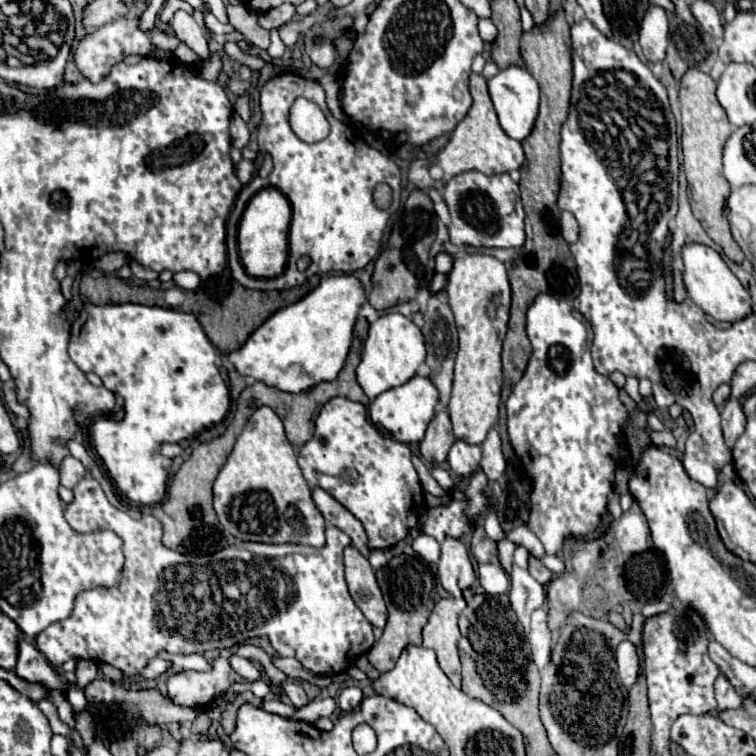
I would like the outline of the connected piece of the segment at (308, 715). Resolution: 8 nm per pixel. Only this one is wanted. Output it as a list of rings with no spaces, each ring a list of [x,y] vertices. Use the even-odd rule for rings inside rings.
[[[322,698],[322,700],[312,700],[304,708],[296,710],[296,714],[292,718],[312,724],[316,718],[329,717],[334,710],[336,710],[336,700],[334,698]]]

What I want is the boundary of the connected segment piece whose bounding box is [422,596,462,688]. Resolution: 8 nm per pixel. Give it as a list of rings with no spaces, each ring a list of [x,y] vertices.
[[[450,596],[440,602],[436,602],[428,624],[422,630],[424,646],[432,648],[438,656],[438,662],[444,670],[444,674],[452,680],[452,684],[460,686],[460,658],[458,658],[458,614],[460,604]]]

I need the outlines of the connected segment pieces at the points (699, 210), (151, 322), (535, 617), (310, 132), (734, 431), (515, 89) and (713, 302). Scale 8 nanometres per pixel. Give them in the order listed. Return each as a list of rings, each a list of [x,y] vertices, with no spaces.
[[[690,68],[684,74],[682,86],[680,86],[680,102],[682,102],[682,152],[684,152],[684,172],[690,184],[690,204],[700,220],[702,228],[708,232],[708,236],[724,250],[724,254],[736,262],[742,264],[744,252],[740,250],[738,242],[730,234],[728,220],[724,216],[726,198],[730,194],[730,184],[722,174],[722,148],[732,134],[728,116],[724,116],[724,108],[720,108],[720,102],[716,100],[716,82],[696,70]]]
[[[86,304],[78,320],[72,324],[68,354],[82,372],[98,374],[110,392],[124,398],[124,418],[120,422],[106,422],[98,436],[98,430],[94,428],[94,436],[90,436],[98,456],[100,436],[104,436],[102,462],[118,492],[138,506],[160,504],[166,496],[166,480],[170,470],[170,458],[160,454],[160,446],[164,442],[178,442],[194,436],[210,424],[220,422],[228,412],[228,390],[220,376],[222,356],[210,344],[200,322],[192,314],[142,304]]]
[[[540,608],[532,614],[532,624],[530,624],[530,646],[534,654],[536,666],[542,670],[548,660],[550,660],[550,650],[552,650],[552,630],[548,628],[546,620],[546,610]]]
[[[298,98],[290,108],[290,124],[296,136],[304,142],[318,142],[324,140],[330,132],[330,124],[320,110],[320,106],[312,100]]]
[[[728,400],[722,410],[722,430],[728,448],[732,450],[736,440],[742,436],[746,426],[746,416],[742,412],[742,404],[738,400]]]
[[[510,66],[506,70],[500,70],[494,78],[490,78],[488,88],[490,88],[490,98],[496,108],[502,130],[510,138],[522,142],[532,132],[534,120],[538,116],[538,98],[540,98],[538,82],[532,78],[532,74],[528,70],[518,68],[518,66]]]
[[[688,244],[682,250],[684,258],[684,284],[688,290],[688,296],[714,320],[718,322],[738,322],[752,314],[752,298],[748,296],[748,290],[740,284],[740,280],[730,272],[722,256],[704,246],[704,244]]]

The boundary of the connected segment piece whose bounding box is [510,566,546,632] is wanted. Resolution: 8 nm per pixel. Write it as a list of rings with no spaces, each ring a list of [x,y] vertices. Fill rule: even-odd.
[[[514,566],[510,580],[512,580],[512,590],[510,590],[512,608],[514,608],[520,624],[528,632],[530,614],[544,604],[544,598],[546,598],[544,586],[538,580],[534,580],[528,570],[522,570],[518,566]]]

